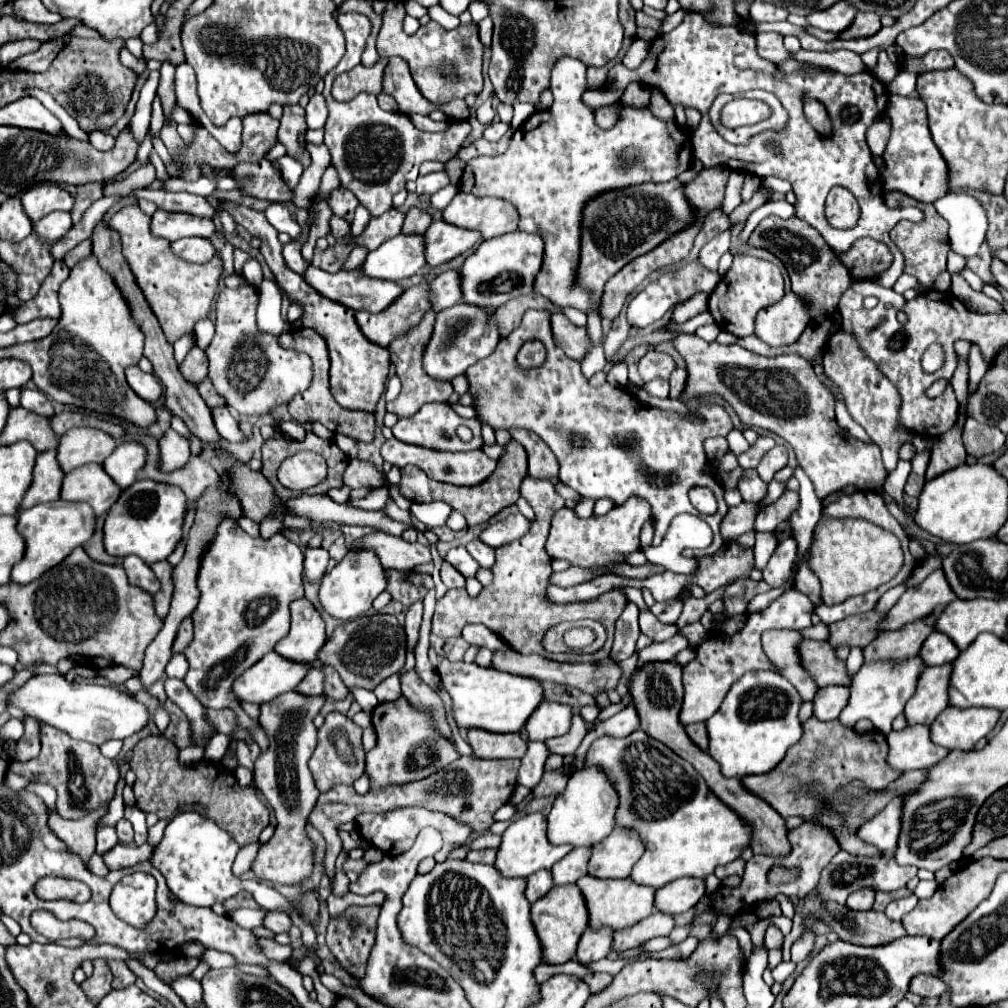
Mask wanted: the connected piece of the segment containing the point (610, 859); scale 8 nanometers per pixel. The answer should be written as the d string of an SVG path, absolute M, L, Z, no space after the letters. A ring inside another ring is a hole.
M615 827L609 837L593 847L589 875L599 879L625 879L643 855L645 845L633 829Z

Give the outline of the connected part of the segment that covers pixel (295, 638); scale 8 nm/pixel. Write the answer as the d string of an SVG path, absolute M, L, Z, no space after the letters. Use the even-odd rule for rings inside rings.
M297 599L291 603L291 631L283 637L275 651L291 661L313 663L317 651L325 643L325 621L319 611L307 599Z

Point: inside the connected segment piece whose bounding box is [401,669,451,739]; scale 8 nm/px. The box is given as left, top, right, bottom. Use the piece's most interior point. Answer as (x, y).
(421, 695)

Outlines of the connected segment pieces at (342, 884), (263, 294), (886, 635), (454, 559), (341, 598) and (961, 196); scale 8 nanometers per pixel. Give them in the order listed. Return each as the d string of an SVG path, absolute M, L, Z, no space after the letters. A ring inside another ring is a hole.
M341 851L339 853L339 857L337 857L337 875L335 875L335 883L333 883L333 891L337 893L337 895L345 895L349 889L349 879L347 879L347 875L345 875L345 871L343 871L343 861L347 859L347 855L349 855L349 851Z
M263 279L259 285L259 309L257 309L257 323L259 329L265 333L281 335L289 329L289 325L281 319L281 289L275 281Z
M935 613L925 619L907 623L903 629L883 631L873 643L863 649L865 661L915 657L923 645L923 639L933 631L933 619L937 619Z
M455 547L451 549L445 557L443 557L447 563L451 563L463 577L473 577L477 573L477 563L473 563L471 555L467 553L465 547Z
M349 551L325 577L319 589L319 601L323 609L337 619L355 619L365 615L371 609L373 599L385 591L387 575L381 569L381 561L373 555L373 551Z
M947 193L935 203L935 209L949 223L949 245L965 259L975 255L985 239L987 213L983 205L967 193Z

